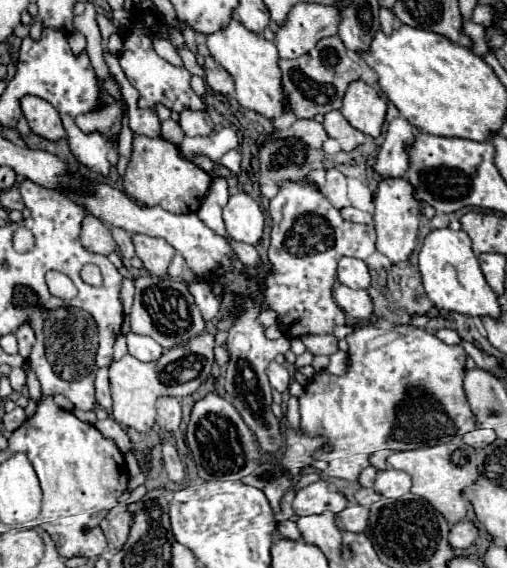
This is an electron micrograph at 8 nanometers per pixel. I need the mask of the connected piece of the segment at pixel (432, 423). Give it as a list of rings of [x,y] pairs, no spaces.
[[[359,326],[351,336],[347,336],[349,342],[349,370],[345,376],[333,376],[327,370],[319,372],[317,376],[313,376],[311,384],[305,386],[305,394],[299,398],[299,412],[301,412],[301,430],[309,436],[315,434],[327,434],[329,442],[333,446],[333,450],[329,454],[325,452],[317,452],[315,458],[317,460],[325,460],[329,462],[327,470],[323,474],[327,476],[335,476],[335,478],[343,478],[343,480],[351,480],[357,482],[359,474],[369,466],[369,456],[377,450],[389,448],[389,450],[415,450],[415,448],[423,448],[423,446],[437,446],[437,444],[445,444],[449,442],[453,436],[463,436],[467,432],[471,432],[477,424],[475,424],[475,416],[469,408],[469,402],[465,398],[465,390],[463,390],[463,374],[465,374],[465,350],[457,344],[457,346],[449,346],[445,342],[441,342],[439,338],[435,338],[431,332],[425,332],[421,328],[415,326],[393,326],[393,328],[377,328],[377,326]]]

